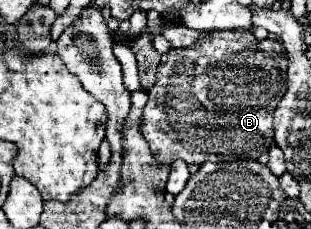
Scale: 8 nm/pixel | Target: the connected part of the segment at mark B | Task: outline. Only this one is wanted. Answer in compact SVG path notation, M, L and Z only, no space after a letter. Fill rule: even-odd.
M216 30L212 32L212 38L200 40L188 48L172 48L162 56L162 62L156 72L156 84L152 90L148 90L148 104L144 108L142 116L142 134L152 150L152 156L160 166L170 166L174 160L184 160L186 164L204 164L204 162L232 162L232 160L258 160L262 152L266 152L274 144L274 124L272 114L280 102L280 98L286 92L286 70L288 70L288 52L284 50L282 42L278 40L256 40L256 36L248 30Z

